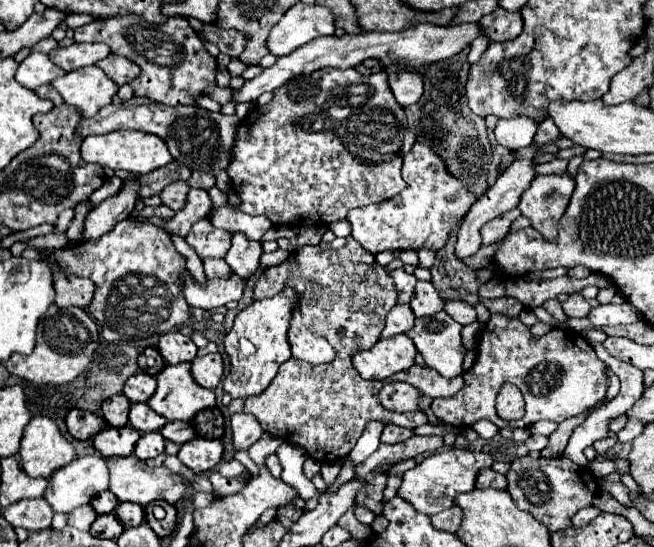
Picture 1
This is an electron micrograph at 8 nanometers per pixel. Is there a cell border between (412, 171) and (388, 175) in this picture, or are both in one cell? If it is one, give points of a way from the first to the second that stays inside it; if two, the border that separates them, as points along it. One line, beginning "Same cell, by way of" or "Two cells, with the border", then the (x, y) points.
Two cells, with the border (381, 202), (393, 198), (393, 196), (396, 196), (407, 187), (407, 183), (401, 176), (403, 156), (415, 144)

